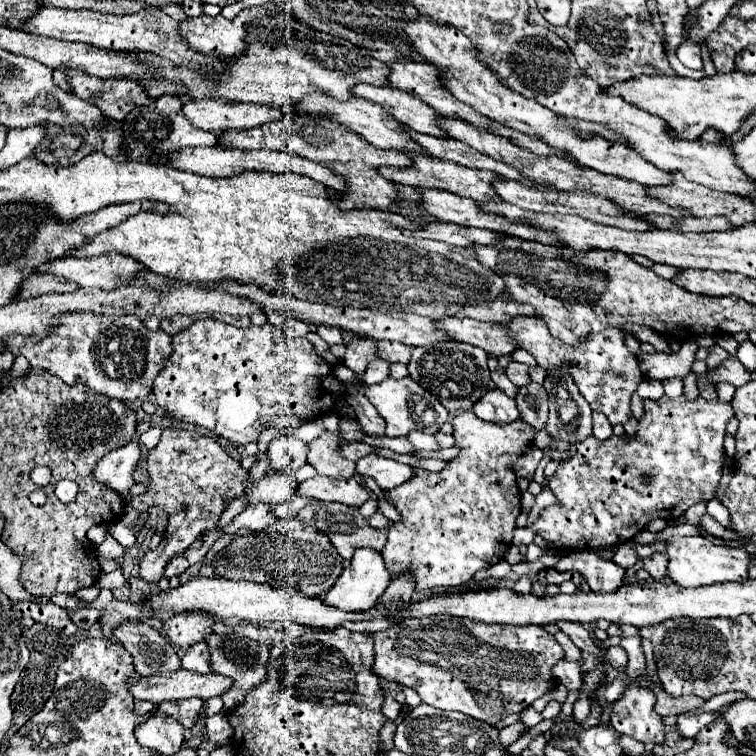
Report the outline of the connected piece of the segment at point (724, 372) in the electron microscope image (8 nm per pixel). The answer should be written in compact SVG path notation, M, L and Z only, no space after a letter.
M728 358L724 360L720 366L716 366L714 370L710 370L708 378L718 384L718 382L728 382L732 386L742 386L750 380L750 374L744 370L744 366L738 362L738 358Z

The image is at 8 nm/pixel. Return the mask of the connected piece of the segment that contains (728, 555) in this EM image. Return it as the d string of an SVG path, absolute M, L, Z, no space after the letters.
M672 536L666 544L666 554L668 554L668 576L678 586L708 586L718 582L748 580L750 554L746 552L746 548L714 546L702 536L688 536L688 538Z

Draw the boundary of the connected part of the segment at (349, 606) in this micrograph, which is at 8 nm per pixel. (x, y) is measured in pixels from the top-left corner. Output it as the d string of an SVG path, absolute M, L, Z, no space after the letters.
M360 548L356 550L352 562L344 566L344 572L336 580L336 584L322 596L322 600L326 606L332 606L344 612L368 612L378 602L378 598L384 594L388 582L390 582L388 570L384 570L380 552L370 550L370 548Z

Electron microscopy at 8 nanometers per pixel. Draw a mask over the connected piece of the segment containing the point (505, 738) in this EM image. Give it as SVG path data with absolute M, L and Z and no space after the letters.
M518 720L516 724L506 726L504 730L500 730L500 736L498 736L498 744L500 744L500 748L506 750L512 742L516 742L516 740L520 738L520 734L522 734L522 728L524 728L524 724Z

